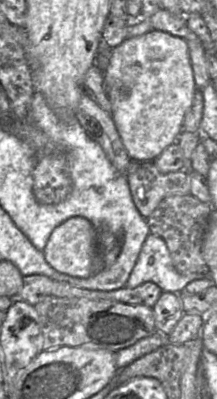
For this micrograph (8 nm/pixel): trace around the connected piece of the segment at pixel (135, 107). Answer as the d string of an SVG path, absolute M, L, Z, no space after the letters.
M154 29L126 38L109 52L103 82L111 104L111 117L131 160L153 161L167 146L177 142L183 131L184 116L192 105L196 91L186 40Z

